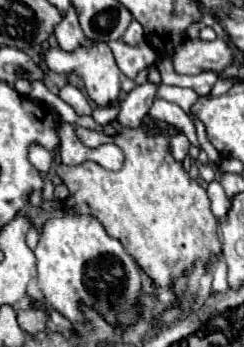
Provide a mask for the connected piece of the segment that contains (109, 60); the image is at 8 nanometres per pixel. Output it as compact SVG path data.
M88 40L88 44L78 46L72 52L66 52L62 48L48 48L44 54L44 62L52 72L76 72L88 90L88 96L98 104L98 106L108 106L116 102L120 94L120 70L116 66L114 54L106 42L96 42Z

